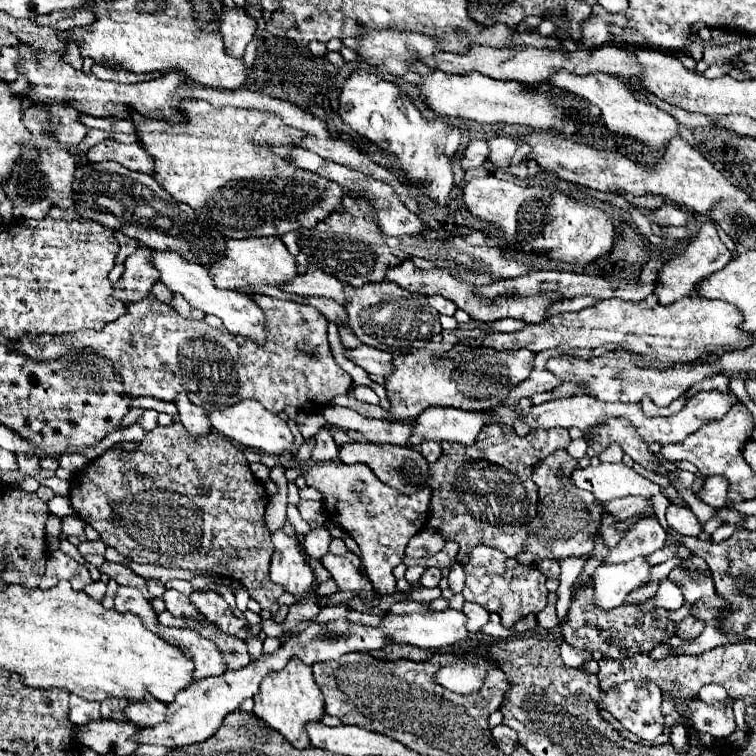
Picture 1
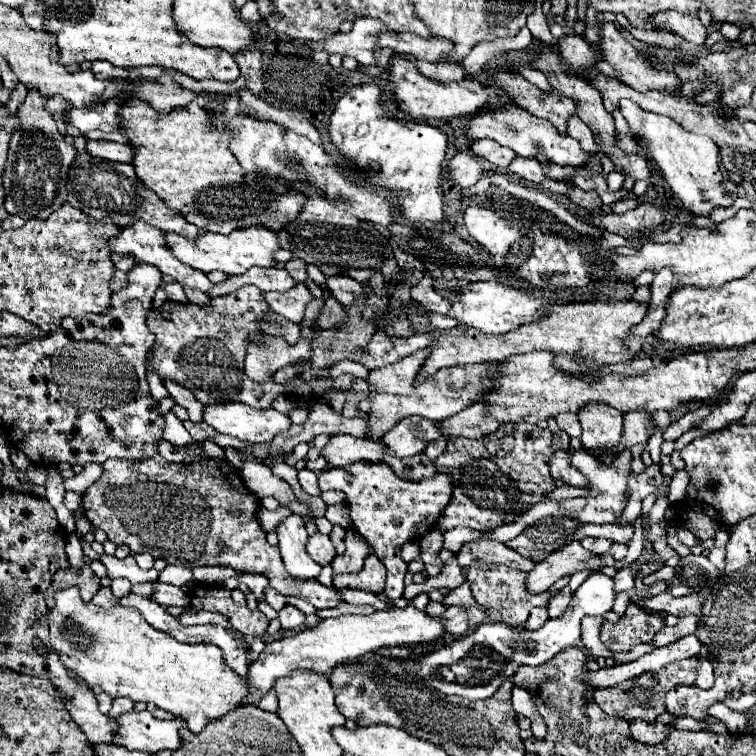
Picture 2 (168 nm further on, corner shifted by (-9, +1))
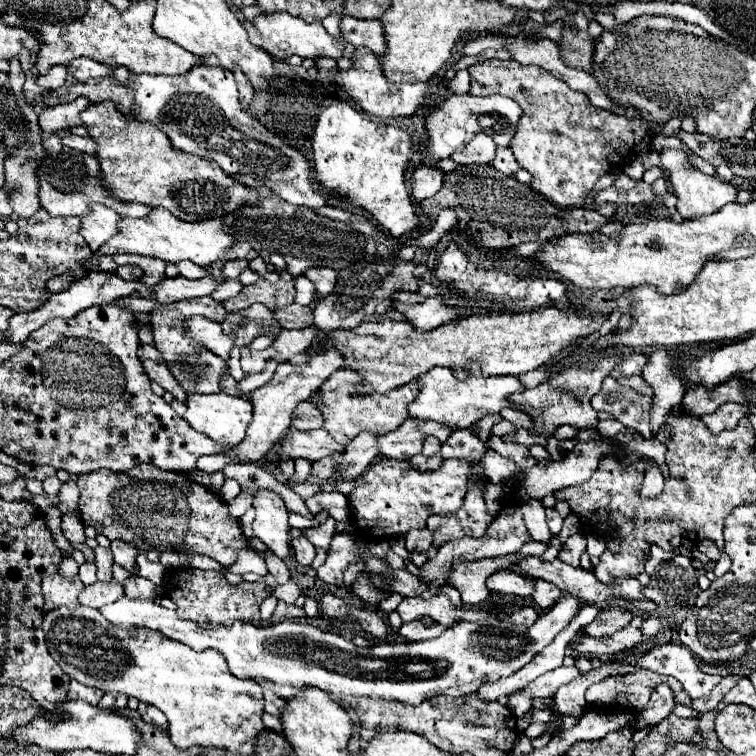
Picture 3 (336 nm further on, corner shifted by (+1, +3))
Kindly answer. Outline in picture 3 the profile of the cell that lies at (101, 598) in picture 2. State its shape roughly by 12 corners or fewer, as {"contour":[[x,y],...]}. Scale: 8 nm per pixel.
{"contour":[[114,580],[80,592],[80,604],[102,608],[124,596]]}

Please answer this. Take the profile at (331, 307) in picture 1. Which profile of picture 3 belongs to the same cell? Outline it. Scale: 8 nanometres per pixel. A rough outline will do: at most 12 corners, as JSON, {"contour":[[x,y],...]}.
{"contour":[[262,280],[222,304],[228,312],[256,302],[270,310],[294,302],[294,284]]}

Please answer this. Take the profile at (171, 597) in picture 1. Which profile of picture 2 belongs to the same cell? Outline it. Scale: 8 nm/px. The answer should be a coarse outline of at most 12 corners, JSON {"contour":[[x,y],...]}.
{"contour":[[152,582],[152,600],[162,606],[188,606],[188,594]]}

